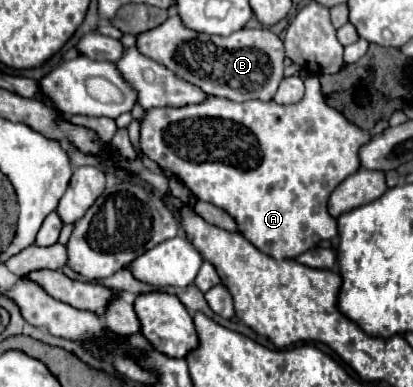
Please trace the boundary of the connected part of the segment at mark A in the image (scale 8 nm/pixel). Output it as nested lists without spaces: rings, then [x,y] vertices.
[[[315,76],[307,78],[305,98],[291,106],[269,102],[231,102],[211,98],[203,106],[179,110],[147,110],[141,124],[141,150],[161,168],[171,170],[197,200],[215,204],[235,218],[239,232],[263,254],[291,260],[311,250],[321,240],[337,236],[337,220],[327,212],[329,194],[361,166],[359,148],[371,140],[367,130],[351,124],[341,112],[327,106]]]

